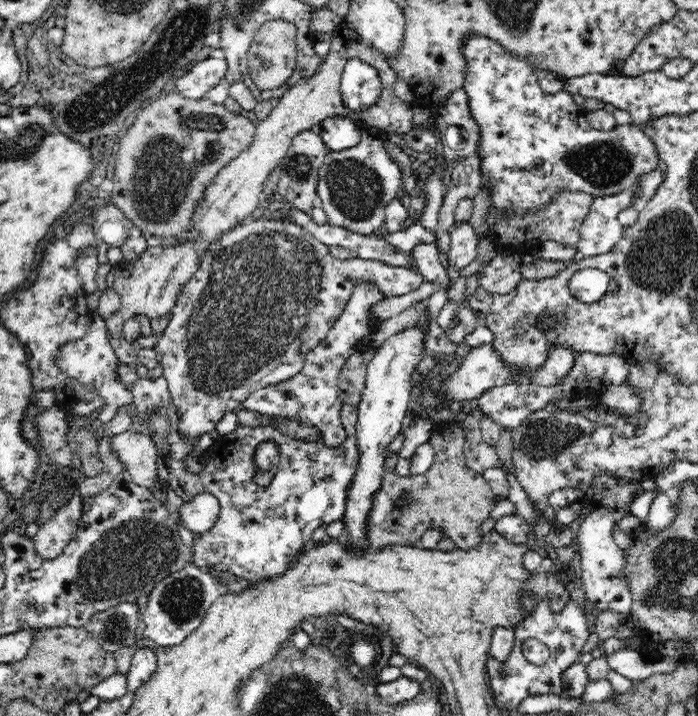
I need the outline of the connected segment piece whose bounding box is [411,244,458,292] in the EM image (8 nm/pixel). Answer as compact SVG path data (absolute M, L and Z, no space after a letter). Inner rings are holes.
M418 244L411 255L415 258L415 266L423 278L436 284L438 290L444 288L445 292L451 292L458 289L457 285L452 284L450 272L440 263L437 244Z

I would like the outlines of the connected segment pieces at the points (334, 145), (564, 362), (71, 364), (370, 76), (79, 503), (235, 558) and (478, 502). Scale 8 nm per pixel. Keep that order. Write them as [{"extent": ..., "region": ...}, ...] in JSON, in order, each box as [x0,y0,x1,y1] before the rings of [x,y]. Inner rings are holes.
[{"extent":[318,116,362,152],"region":[[[335,116],[323,120],[318,127],[324,144],[335,152],[355,147],[360,142],[362,132],[356,126],[355,118]]]},{"extent":[531,344,575,386],"region":[[[555,344],[547,356],[546,363],[538,371],[531,372],[531,382],[542,386],[557,385],[569,373],[575,360],[572,349]]]},{"extent":[56,312,137,420],"region":[[[97,312],[92,313],[91,316],[93,320],[90,322],[88,332],[84,334],[84,338],[72,340],[72,342],[66,342],[64,346],[60,346],[60,352],[56,356],[58,367],[62,369],[62,373],[66,373],[69,377],[94,389],[105,400],[105,407],[101,414],[104,420],[114,416],[122,406],[123,408],[126,408],[126,406],[129,408],[130,415],[134,419],[137,417],[137,413],[133,412],[134,403],[132,393],[126,390],[121,380],[115,376],[119,360],[116,353],[114,353],[111,342],[106,337],[109,332],[106,322]]]},{"extent":[340,58,382,113],"region":[[[350,58],[340,77],[340,96],[346,109],[361,113],[376,104],[382,83],[378,71],[360,58]]]},{"extent":[33,490,83,560],"region":[[[75,490],[64,507],[40,526],[33,538],[36,552],[46,560],[54,560],[73,538],[83,510],[83,500]]]},{"extent":[147,403,360,582],"region":[[[343,403],[341,418],[346,438],[337,447],[324,445],[322,436],[316,440],[292,439],[268,425],[238,425],[202,454],[203,471],[194,475],[184,467],[184,461],[172,458],[164,449],[169,428],[166,409],[150,410],[147,429],[158,451],[158,484],[172,488],[184,501],[200,492],[210,492],[219,500],[216,524],[206,532],[194,533],[191,561],[200,569],[227,570],[250,582],[270,579],[290,567],[295,556],[311,542],[316,528],[343,518],[346,490],[356,476],[360,455],[356,446],[357,405]],[[267,440],[278,443],[281,460],[274,478],[263,487],[252,479],[252,454],[255,444]]]},{"extent":[367,424,498,550],"region":[[[450,424],[440,430],[432,429],[429,441],[435,450],[435,462],[424,474],[402,477],[398,473],[394,474],[394,470],[385,470],[381,476],[380,488],[373,496],[372,508],[368,511],[367,540],[370,542],[370,550],[376,550],[380,546],[414,547],[416,541],[421,540],[422,534],[430,528],[440,528],[443,536],[451,538],[457,548],[470,550],[481,544],[483,536],[480,533],[480,524],[492,516],[498,496],[493,493],[485,478],[465,463],[464,438],[464,430],[458,424]]]}]

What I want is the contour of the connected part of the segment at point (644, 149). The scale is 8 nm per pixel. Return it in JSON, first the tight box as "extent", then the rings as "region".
{"extent":[463,35,661,213],"region":[[[472,35],[471,38],[468,38],[466,43],[463,44],[463,52],[466,53],[467,64],[470,65],[470,67],[467,68],[463,89],[467,94],[467,105],[472,118],[479,126],[480,131],[477,155],[480,157],[480,171],[482,171],[482,177],[484,177],[481,189],[488,189],[486,192],[490,191],[490,202],[492,202],[492,205],[496,205],[496,209],[510,209],[515,210],[516,213],[536,213],[537,210],[544,209],[545,206],[553,200],[553,196],[556,196],[558,192],[564,190],[584,192],[593,196],[594,199],[601,196],[616,195],[622,193],[625,188],[637,186],[637,181],[640,181],[640,177],[646,173],[652,173],[652,168],[658,168],[658,162],[661,162],[658,149],[654,141],[643,131],[642,126],[636,123],[616,125],[609,131],[592,128],[592,125],[586,118],[586,112],[582,109],[582,106],[574,103],[571,93],[566,91],[556,94],[545,93],[540,88],[538,72],[532,70],[532,66],[528,64],[528,59],[522,59],[516,55],[512,55],[512,53],[508,51],[504,51],[504,47],[493,42],[492,39],[488,39],[488,37]]]}

